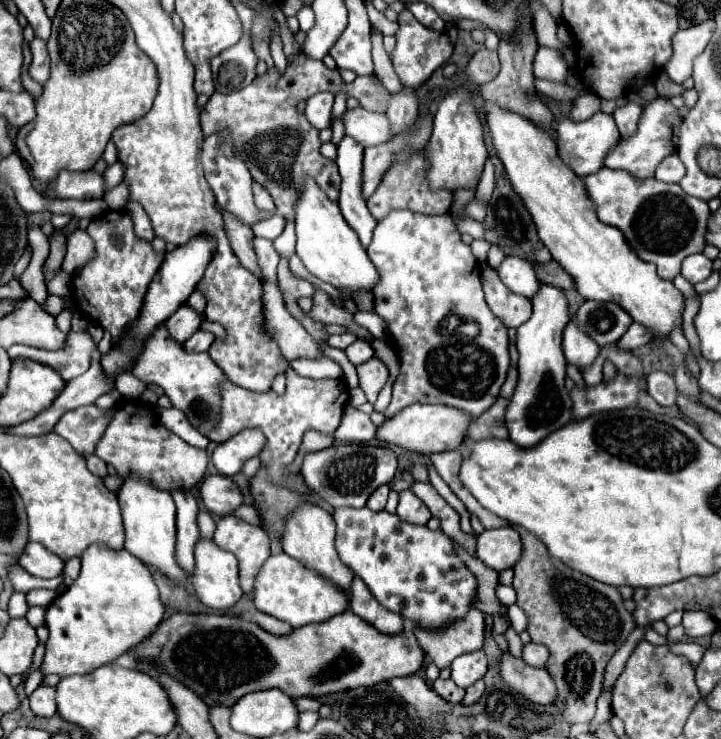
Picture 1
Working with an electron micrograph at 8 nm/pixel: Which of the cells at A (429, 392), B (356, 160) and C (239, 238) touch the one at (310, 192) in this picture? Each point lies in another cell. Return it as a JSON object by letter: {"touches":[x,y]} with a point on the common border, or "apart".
{"A":{"touches":[375,268]},"B":{"touches":[349,225]},"C":"apart"}

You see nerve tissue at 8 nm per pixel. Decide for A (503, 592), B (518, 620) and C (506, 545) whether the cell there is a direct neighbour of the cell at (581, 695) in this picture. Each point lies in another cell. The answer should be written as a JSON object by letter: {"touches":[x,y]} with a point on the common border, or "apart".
{"A":{"touches":[515,593]},"B":{"touches":[525,614]},"C":{"touches":[520,544]}}

